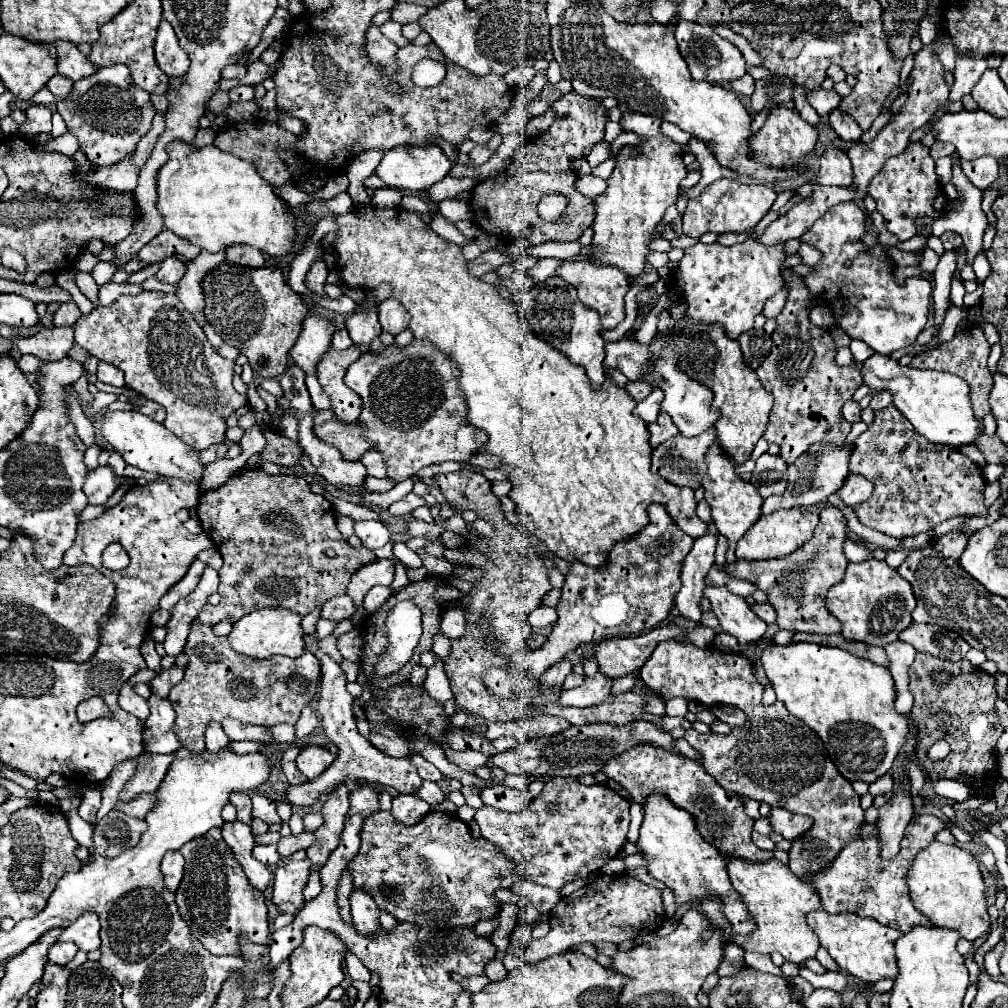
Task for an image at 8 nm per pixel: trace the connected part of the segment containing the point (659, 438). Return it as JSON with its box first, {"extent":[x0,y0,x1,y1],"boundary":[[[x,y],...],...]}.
{"extent":[648,413,678,447],"boundary":[[[660,413],[658,419],[648,425],[648,431],[650,431],[650,445],[652,445],[652,447],[664,443],[664,441],[670,439],[672,435],[678,435],[676,425],[674,425],[672,419],[668,419],[668,415],[664,415],[664,413]]]}

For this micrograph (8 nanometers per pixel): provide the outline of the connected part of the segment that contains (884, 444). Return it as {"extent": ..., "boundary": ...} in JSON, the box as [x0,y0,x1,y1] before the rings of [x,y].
{"extent":[850,405,986,537],"boundary":[[[888,405],[874,413],[874,421],[854,441],[850,473],[874,483],[872,497],[854,507],[862,525],[870,525],[890,537],[912,537],[926,533],[938,523],[958,515],[986,515],[984,485],[980,469],[964,453],[932,445],[918,435],[908,419]]]}

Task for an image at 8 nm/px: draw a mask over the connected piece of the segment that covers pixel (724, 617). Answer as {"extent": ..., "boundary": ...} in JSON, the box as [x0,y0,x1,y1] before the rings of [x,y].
{"extent":[704,585,766,651],"boundary":[[[724,585],[706,587],[704,593],[712,603],[712,611],[720,621],[720,629],[736,637],[742,651],[746,651],[748,645],[762,639],[762,635],[766,633],[766,623],[752,613],[752,609],[746,605],[742,597],[728,593]]]}

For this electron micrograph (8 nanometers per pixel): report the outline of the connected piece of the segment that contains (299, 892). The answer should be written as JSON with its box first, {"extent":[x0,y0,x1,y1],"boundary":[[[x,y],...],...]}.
{"extent":[272,861,310,913],"boundary":[[[292,861],[274,871],[272,903],[280,913],[298,913],[304,907],[304,887],[310,877],[310,861]]]}

